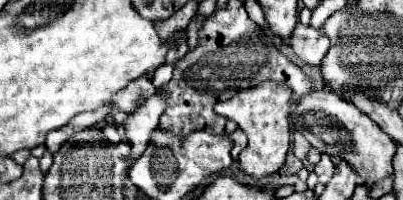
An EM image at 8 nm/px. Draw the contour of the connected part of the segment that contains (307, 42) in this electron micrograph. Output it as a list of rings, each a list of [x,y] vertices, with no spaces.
[[[298,23],[292,37],[290,37],[290,47],[294,49],[296,57],[306,63],[306,65],[320,65],[322,57],[330,49],[330,41],[322,37],[318,29],[312,29],[308,25]]]

